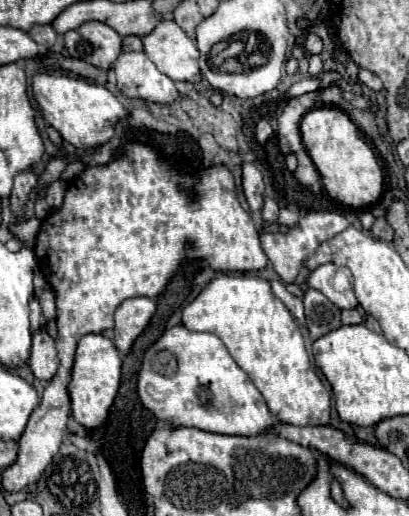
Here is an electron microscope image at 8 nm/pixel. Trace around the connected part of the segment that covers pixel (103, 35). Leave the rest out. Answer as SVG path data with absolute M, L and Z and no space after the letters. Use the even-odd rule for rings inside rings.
M87 21L81 27L67 31L63 37L71 57L87 61L99 69L111 69L121 55L121 35L101 21Z

